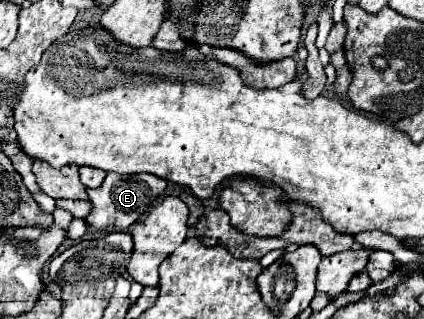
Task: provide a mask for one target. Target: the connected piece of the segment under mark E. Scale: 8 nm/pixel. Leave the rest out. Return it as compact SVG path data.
M107 173L103 185L99 189L87 189L89 201L93 203L93 211L87 217L87 223L95 229L113 229L113 231L125 231L129 229L165 191L167 181L161 177L151 177L149 173L123 177L117 173Z

